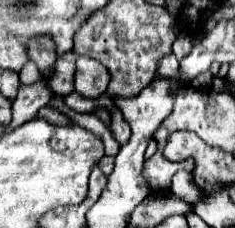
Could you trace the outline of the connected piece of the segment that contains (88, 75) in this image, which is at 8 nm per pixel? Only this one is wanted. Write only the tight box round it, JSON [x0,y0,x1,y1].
[74,57,110,99]

